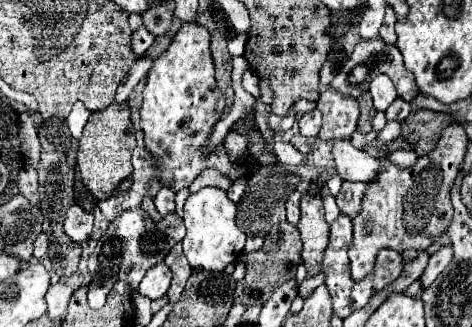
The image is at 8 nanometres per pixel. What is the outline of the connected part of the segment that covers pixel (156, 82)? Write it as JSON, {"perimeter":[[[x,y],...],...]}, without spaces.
{"perimeter":[[[183,24],[167,52],[153,62],[143,90],[141,130],[145,134],[145,150],[157,160],[155,178],[159,178],[161,186],[171,188],[173,192],[191,186],[191,182],[205,168],[219,170],[231,182],[249,172],[245,162],[229,160],[223,144],[217,144],[217,148],[205,154],[213,126],[219,122],[225,108],[225,94],[217,88],[215,82],[209,40],[211,36],[207,28],[199,24]]]}

